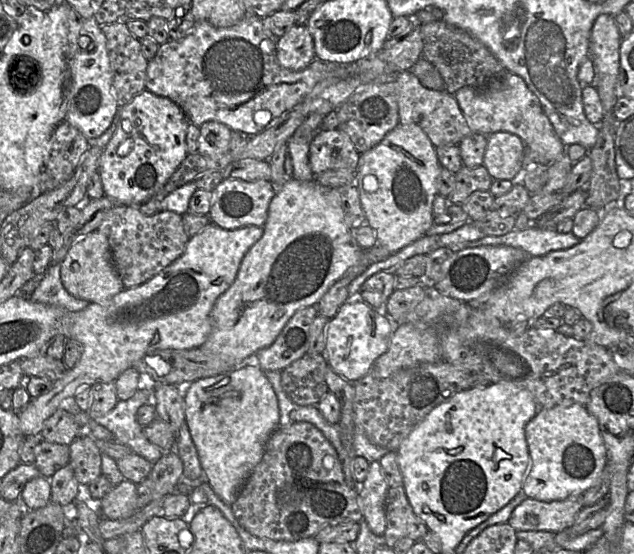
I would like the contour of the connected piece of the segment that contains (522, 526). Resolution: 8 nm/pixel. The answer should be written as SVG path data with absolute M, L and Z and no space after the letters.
M582 496L554 501L527 497L515 507L507 523L516 531L550 531L556 534L571 527L583 507Z

